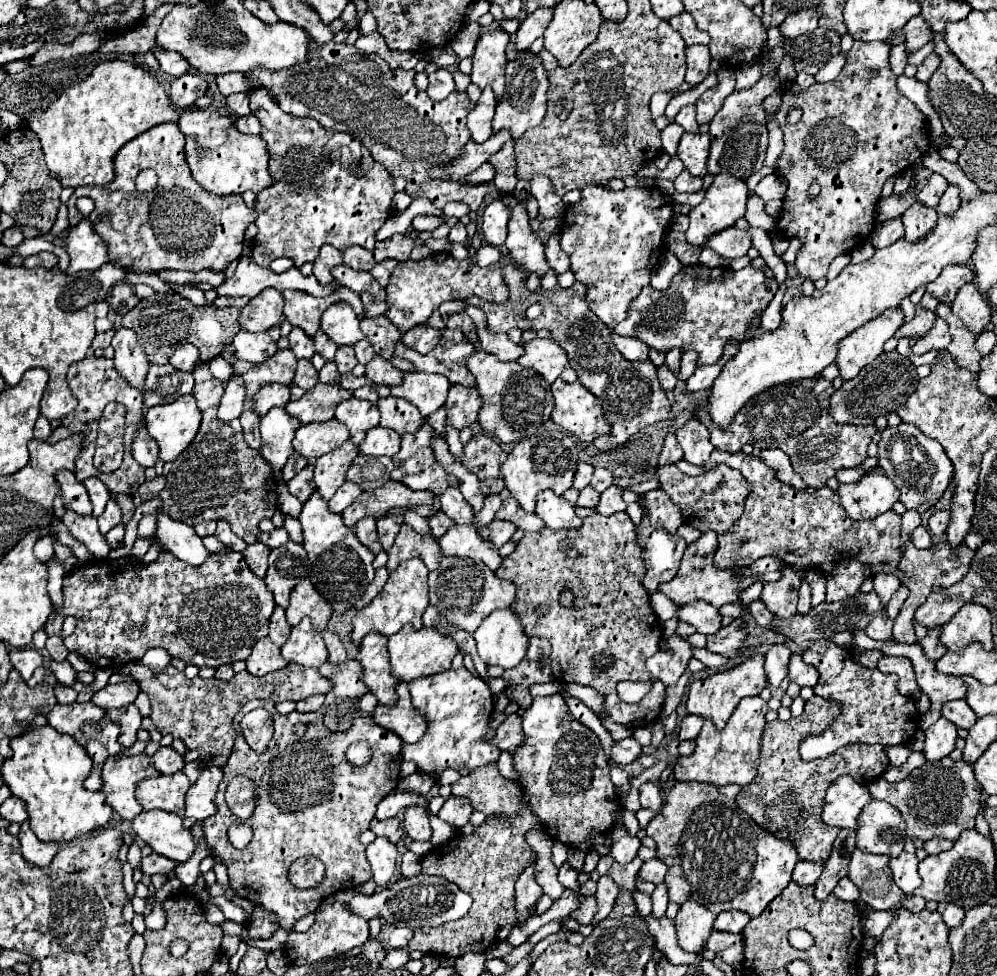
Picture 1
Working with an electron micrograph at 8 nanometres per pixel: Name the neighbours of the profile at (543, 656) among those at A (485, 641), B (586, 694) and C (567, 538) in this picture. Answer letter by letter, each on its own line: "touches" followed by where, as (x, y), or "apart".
A: touches (523, 657)
B: apart
C: touches (550, 652)

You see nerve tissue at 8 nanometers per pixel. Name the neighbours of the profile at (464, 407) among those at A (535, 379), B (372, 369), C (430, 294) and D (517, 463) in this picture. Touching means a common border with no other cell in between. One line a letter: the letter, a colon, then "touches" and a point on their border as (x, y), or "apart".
A: touches (480, 402)
B: apart
C: apart
D: apart

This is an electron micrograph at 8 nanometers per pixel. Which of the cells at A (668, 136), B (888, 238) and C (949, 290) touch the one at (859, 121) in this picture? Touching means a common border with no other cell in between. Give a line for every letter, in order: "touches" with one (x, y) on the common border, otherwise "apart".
A: apart
B: touches (871, 232)
C: apart

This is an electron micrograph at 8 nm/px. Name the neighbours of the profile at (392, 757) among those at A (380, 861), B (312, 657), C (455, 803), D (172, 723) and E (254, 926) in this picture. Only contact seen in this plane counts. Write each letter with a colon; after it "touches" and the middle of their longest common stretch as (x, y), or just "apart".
A: touches (368, 862)
B: apart
C: apart
D: touches (232, 746)
E: touches (271, 911)

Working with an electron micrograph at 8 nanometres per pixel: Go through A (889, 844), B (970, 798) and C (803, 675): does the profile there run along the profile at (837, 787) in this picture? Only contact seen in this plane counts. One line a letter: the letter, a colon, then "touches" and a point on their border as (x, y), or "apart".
A: touches (860, 814)
B: touches (869, 793)
C: apart

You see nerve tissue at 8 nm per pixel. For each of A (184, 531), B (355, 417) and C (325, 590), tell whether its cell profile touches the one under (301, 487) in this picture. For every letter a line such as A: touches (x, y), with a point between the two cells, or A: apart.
A: apart
B: apart
C: touches (309, 496)

